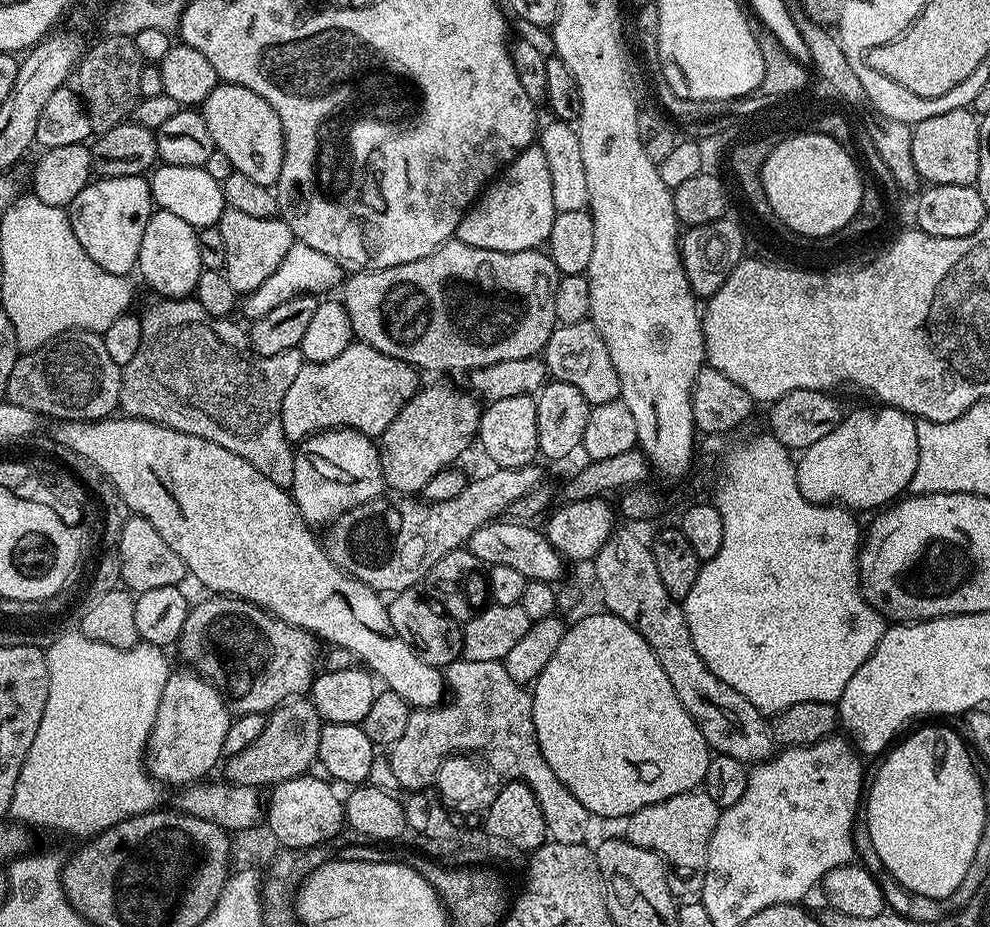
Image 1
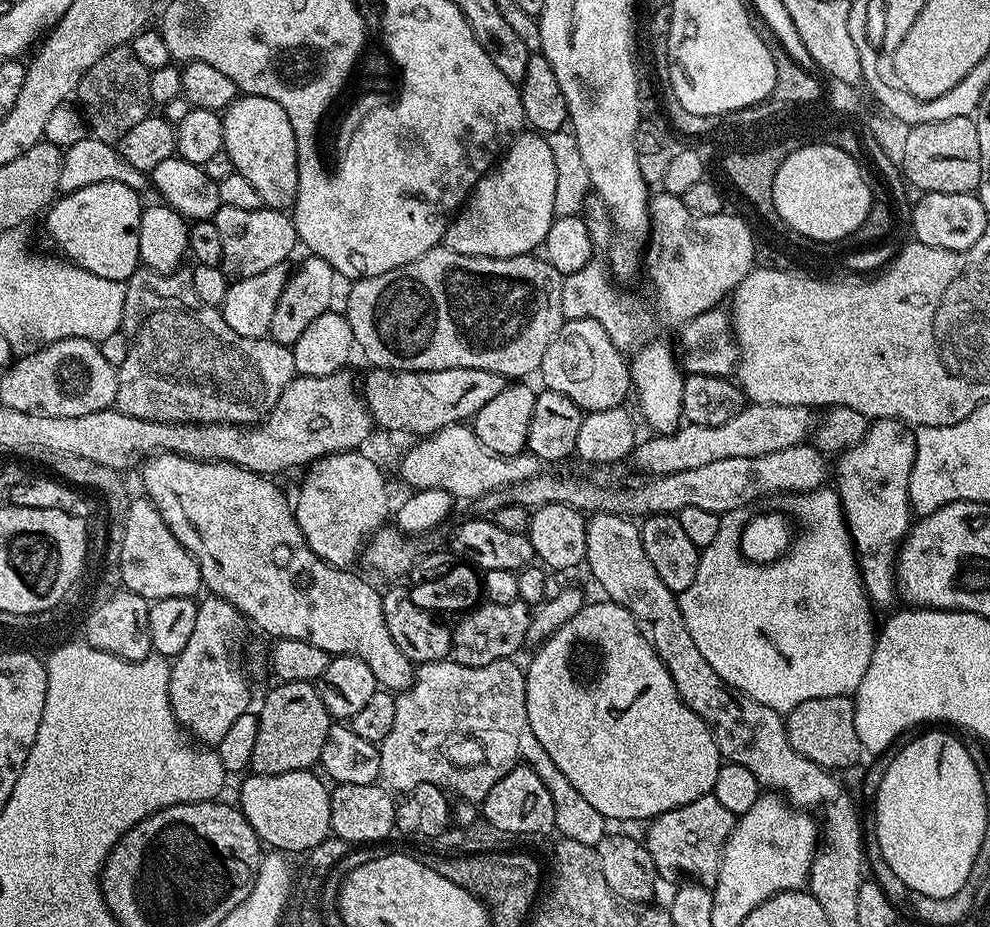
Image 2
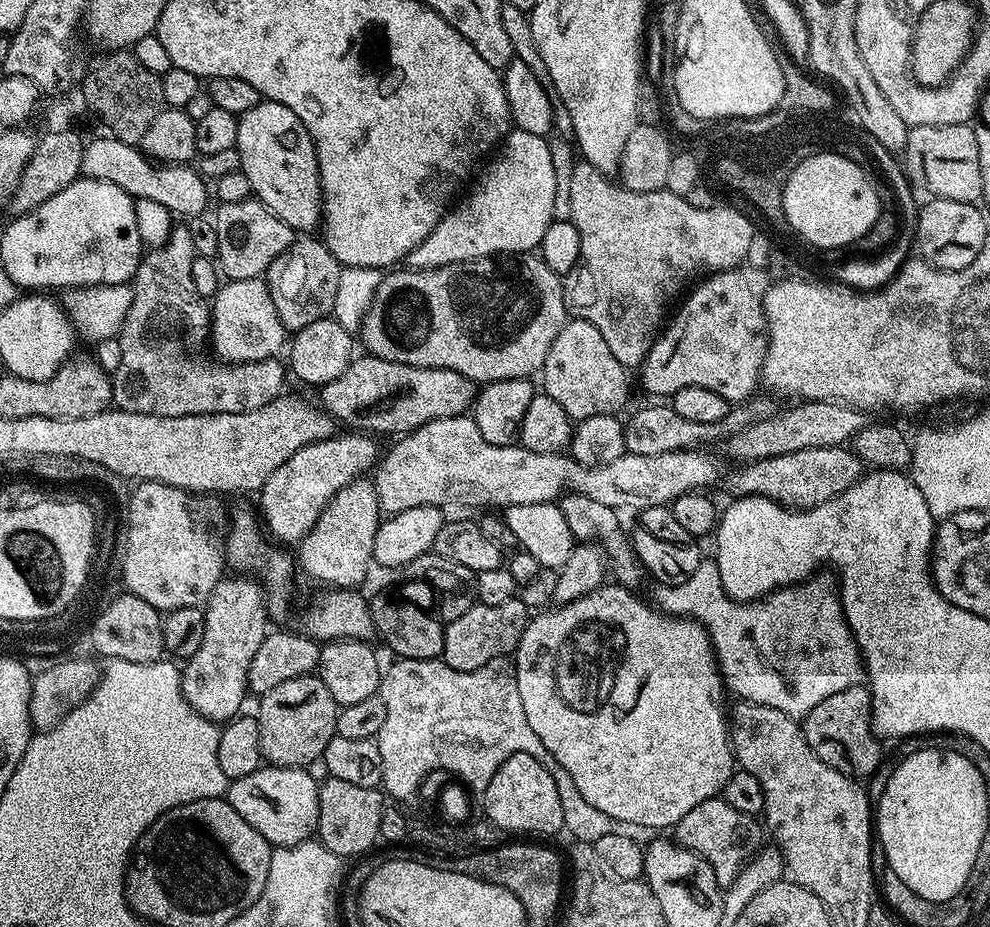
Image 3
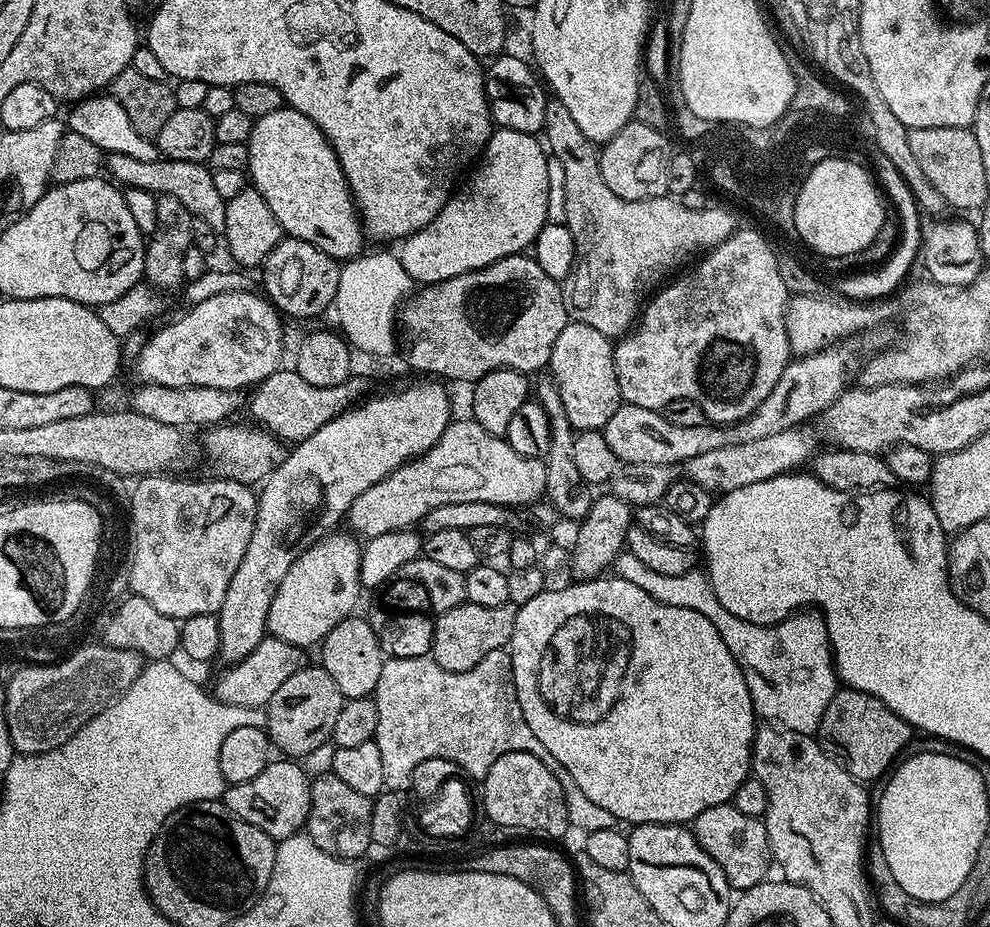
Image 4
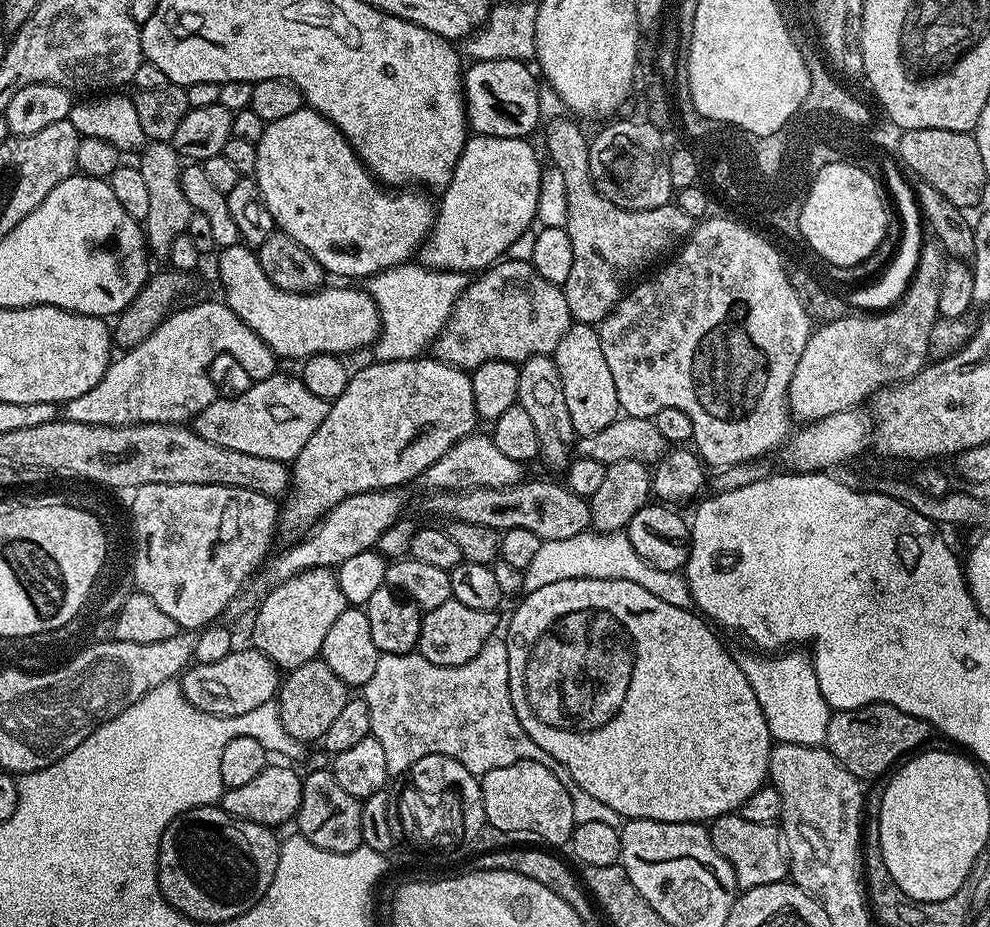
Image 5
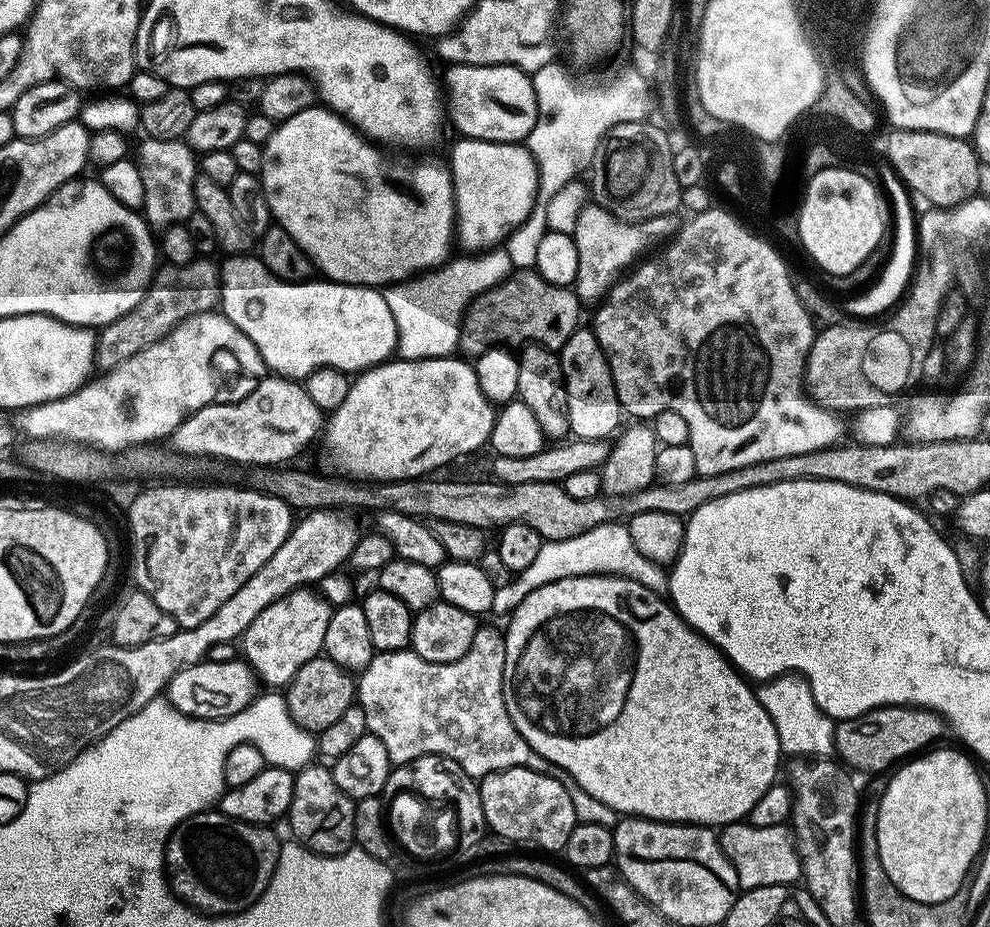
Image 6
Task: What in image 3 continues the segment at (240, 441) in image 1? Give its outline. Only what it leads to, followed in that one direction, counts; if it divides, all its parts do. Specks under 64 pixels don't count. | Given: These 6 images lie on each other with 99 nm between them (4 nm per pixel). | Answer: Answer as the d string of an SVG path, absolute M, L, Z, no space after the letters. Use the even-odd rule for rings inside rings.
M186 226L173 227L170 238L166 238L166 242L160 248L151 249L141 259L135 276L132 277L130 283L132 293L134 294L134 302L130 302L130 311L126 313L126 322L122 326L118 337L121 350L122 360L115 372L111 373L112 377L112 404L117 408L121 408L124 412L137 412L138 414L154 414L155 416L185 416L186 414L234 414L235 412L245 412L246 410L258 410L258 406L266 406L275 400L277 396L285 391L284 388L284 372L286 376L286 368L283 363L279 364L279 359L259 360L258 362L246 362L245 364L229 364L221 362L219 359L203 360L200 356L187 356L184 348L200 348L205 347L206 341L210 336L210 304L205 297L198 294L197 288L194 286L194 278L190 278L190 266L197 256L194 250L194 242L190 238L190 230Z

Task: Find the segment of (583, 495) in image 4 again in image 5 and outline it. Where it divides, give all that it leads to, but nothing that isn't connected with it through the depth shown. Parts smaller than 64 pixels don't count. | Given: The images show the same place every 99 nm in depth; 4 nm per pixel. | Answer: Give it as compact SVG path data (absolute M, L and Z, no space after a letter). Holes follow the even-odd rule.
M551 355L532 356L519 365L519 370L516 399L522 410L530 414L534 431L538 433L539 459L545 460L552 468L567 465L573 459L578 437L570 410L566 407L566 394L562 394L562 374L558 374L555 359Z

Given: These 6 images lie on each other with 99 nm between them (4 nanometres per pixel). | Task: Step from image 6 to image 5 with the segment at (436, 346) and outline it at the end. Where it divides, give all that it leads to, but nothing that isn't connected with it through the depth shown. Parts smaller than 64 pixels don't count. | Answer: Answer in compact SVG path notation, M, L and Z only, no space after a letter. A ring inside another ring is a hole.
M419 262L388 268L367 281L366 291L376 304L380 315L380 334L376 338L375 359L414 360L429 351L452 313L456 299L470 282L463 272L440 272Z

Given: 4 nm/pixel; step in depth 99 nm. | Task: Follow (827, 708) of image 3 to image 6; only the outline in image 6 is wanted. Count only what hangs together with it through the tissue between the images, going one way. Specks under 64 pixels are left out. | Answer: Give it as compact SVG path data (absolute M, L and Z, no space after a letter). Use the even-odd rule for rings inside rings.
M889 704L886 708L875 708L861 716L839 721L836 726L835 755L849 769L857 768L860 772L885 771L884 773L887 773L905 758L915 757L940 742L935 742L935 740L943 738L944 728L946 732L944 717L930 708Z

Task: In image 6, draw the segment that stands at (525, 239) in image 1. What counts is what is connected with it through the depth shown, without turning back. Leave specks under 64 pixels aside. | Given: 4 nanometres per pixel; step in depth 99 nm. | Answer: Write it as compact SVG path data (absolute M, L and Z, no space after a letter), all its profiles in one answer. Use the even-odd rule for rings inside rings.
M457 139L452 148L452 189L456 199L455 235L468 250L487 250L503 245L508 235L528 217L535 205L535 188L537 186L536 163L531 152L523 143L503 144L485 140Z

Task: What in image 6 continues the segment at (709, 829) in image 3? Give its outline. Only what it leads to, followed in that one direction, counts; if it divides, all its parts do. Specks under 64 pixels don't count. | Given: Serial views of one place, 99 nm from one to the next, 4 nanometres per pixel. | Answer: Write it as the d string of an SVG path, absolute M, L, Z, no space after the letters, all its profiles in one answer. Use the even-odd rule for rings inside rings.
M737 822L723 825L718 835L730 866L734 866L738 874L741 889L795 885L801 879L800 851L796 848L796 837L788 824L754 826L747 822Z

